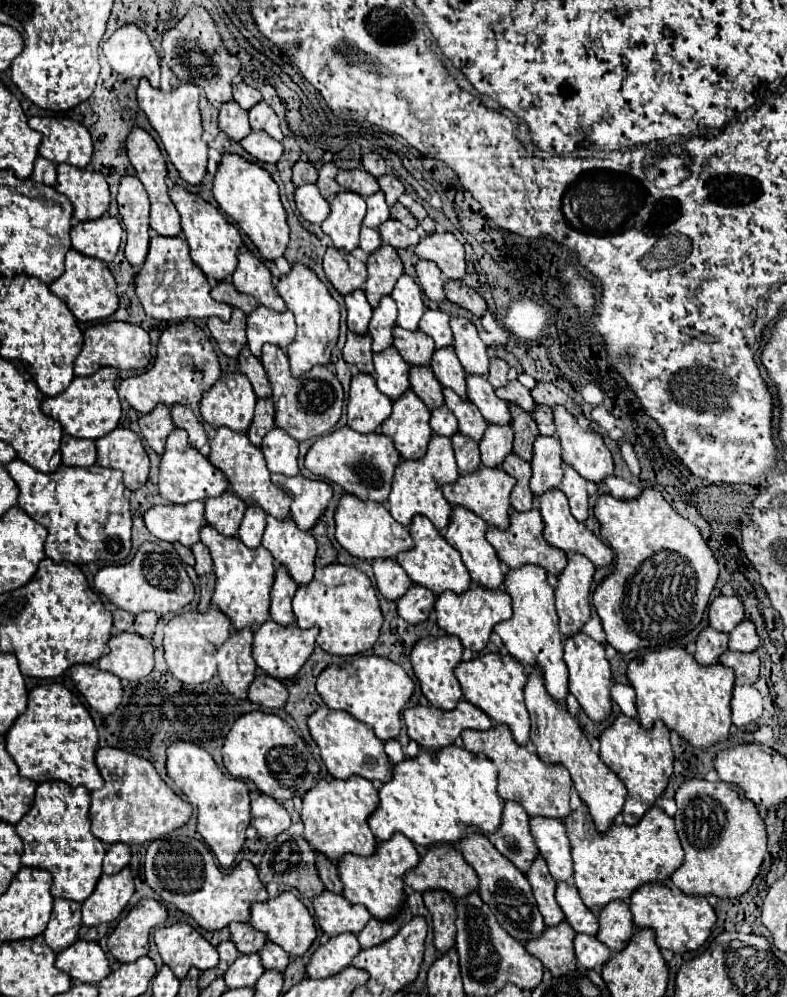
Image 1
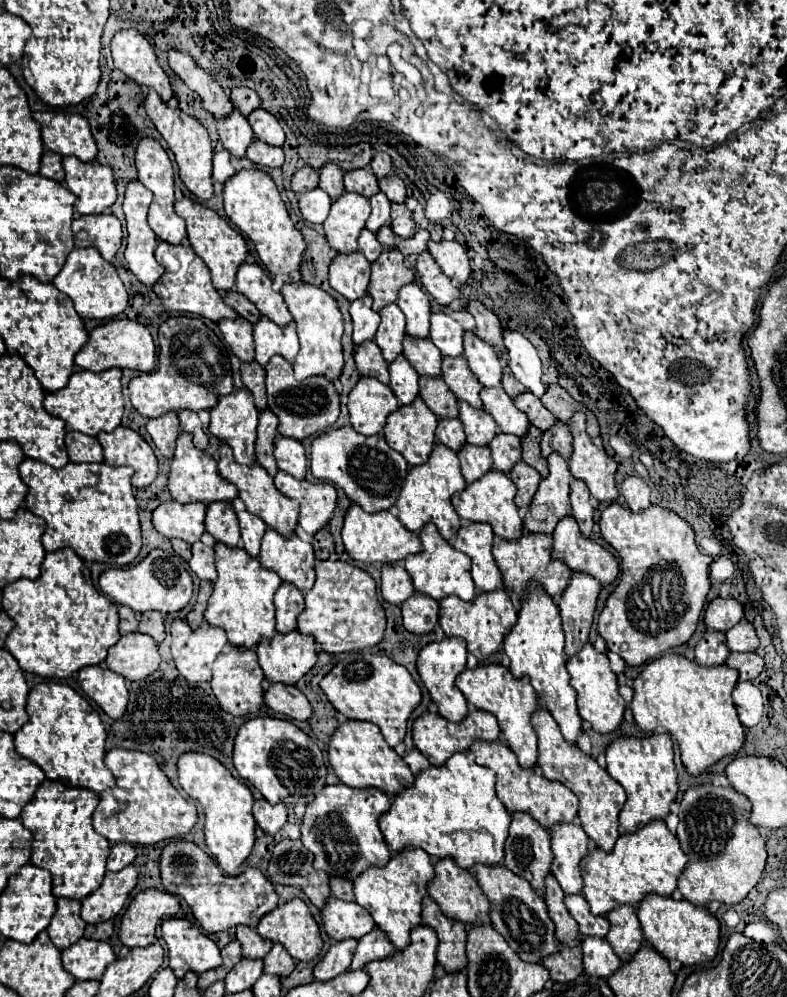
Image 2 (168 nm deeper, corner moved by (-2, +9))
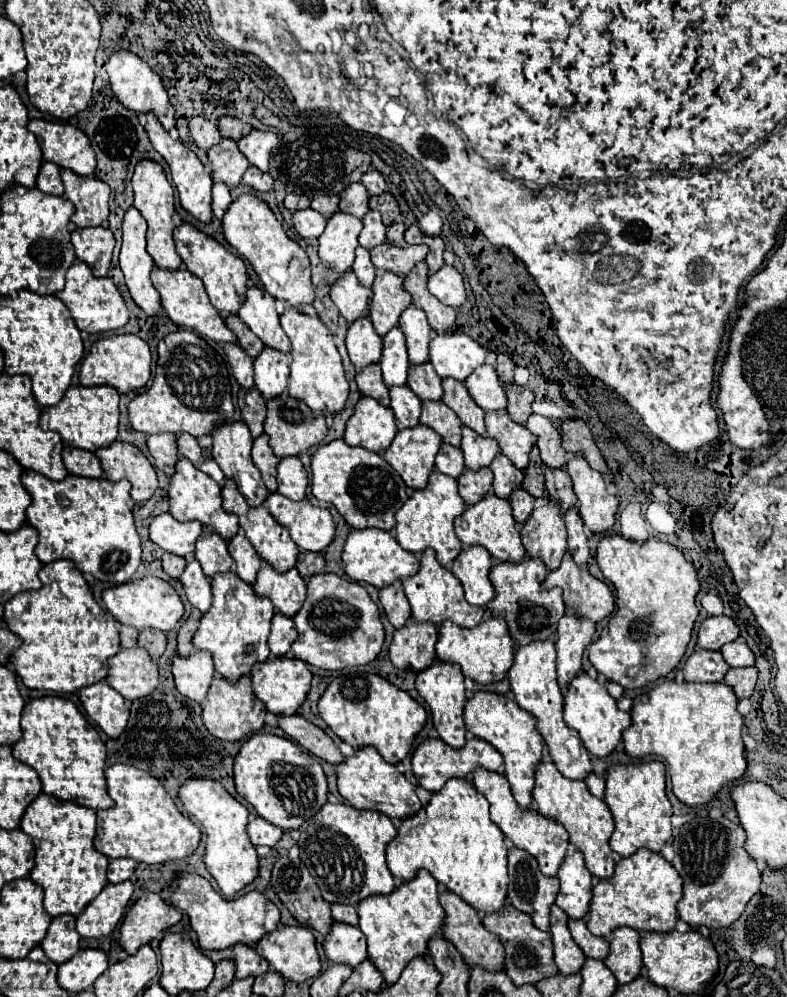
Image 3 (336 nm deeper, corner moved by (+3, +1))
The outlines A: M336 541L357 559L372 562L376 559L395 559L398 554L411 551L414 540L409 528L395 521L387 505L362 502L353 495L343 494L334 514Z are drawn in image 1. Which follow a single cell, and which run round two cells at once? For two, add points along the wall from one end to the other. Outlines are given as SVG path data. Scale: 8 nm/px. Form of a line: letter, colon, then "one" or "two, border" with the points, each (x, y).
A: one

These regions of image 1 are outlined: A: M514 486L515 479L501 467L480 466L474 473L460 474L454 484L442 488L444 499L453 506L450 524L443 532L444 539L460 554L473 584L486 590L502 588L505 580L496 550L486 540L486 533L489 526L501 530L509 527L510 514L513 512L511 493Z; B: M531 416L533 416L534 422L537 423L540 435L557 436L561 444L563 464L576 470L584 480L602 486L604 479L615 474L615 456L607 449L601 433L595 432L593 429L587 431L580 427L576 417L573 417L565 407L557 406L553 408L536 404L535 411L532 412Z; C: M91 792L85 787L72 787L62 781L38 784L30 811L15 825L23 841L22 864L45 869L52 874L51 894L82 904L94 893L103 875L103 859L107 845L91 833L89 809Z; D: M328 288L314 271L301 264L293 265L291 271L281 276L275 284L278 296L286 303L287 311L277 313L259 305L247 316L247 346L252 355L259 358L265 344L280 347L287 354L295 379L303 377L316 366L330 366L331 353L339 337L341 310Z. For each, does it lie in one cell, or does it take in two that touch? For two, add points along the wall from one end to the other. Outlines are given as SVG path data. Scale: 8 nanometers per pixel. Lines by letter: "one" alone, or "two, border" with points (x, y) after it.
A: two, border (453, 506), (462, 506), (467, 510), (471, 510), (488, 526)
B: two, border (553, 408), (552, 416), (556, 435)
C: one
D: two, border (287, 310), (294, 317), (296, 329), (294, 331), (294, 338), (285, 349)

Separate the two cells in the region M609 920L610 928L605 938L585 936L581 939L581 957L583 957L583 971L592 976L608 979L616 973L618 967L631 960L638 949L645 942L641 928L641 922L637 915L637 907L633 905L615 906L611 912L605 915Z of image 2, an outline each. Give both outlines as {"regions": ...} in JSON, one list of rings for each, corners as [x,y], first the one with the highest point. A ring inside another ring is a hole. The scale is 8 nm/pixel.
{"regions":[[[[633,905],[615,906],[605,915],[605,918],[610,924],[605,940],[609,942],[609,946],[612,946],[621,962],[628,962],[645,942],[637,907]]],[[[585,936],[581,939],[581,957],[583,971],[604,979],[616,973],[623,963],[614,953],[612,946],[609,946],[609,942],[596,936]]]]}

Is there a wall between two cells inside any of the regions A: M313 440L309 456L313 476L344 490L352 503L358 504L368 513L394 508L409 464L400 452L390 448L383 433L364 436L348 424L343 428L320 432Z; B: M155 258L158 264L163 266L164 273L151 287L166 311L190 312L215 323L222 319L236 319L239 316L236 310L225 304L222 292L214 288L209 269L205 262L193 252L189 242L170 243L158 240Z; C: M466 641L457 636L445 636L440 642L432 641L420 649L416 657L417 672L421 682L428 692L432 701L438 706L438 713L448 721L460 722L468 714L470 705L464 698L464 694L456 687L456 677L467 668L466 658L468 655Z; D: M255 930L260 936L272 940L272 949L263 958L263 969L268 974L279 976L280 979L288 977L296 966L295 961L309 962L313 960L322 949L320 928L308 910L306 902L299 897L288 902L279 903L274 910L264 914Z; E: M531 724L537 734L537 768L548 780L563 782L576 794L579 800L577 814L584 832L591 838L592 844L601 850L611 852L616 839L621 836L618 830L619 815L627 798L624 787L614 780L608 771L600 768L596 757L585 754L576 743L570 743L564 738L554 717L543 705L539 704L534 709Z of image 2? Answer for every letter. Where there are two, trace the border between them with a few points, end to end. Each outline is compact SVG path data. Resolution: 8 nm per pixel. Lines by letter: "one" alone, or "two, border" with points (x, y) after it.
A: one
B: one
C: one
D: two, border (273, 943), (280, 943), (294, 961)
E: one

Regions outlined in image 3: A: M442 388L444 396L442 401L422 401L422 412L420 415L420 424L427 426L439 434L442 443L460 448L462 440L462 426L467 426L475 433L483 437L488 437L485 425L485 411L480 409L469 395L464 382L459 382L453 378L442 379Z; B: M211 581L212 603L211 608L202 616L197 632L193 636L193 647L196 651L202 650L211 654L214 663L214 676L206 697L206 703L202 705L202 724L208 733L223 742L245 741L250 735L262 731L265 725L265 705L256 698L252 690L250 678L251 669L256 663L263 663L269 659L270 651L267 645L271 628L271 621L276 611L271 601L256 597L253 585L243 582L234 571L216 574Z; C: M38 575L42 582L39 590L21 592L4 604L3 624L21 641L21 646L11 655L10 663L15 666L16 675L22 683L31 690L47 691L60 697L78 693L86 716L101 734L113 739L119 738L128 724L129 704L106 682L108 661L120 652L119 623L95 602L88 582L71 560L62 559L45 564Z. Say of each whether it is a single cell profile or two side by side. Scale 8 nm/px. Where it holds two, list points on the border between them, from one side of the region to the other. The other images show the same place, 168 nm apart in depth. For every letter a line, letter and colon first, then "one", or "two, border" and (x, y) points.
A: two, border (441, 401), (454, 413), (464, 424)
B: two, border (214, 673), (217, 672), (232, 682), (242, 675), (249, 675)
C: two, border (105, 681), (96, 681), (86, 685), (77, 692)

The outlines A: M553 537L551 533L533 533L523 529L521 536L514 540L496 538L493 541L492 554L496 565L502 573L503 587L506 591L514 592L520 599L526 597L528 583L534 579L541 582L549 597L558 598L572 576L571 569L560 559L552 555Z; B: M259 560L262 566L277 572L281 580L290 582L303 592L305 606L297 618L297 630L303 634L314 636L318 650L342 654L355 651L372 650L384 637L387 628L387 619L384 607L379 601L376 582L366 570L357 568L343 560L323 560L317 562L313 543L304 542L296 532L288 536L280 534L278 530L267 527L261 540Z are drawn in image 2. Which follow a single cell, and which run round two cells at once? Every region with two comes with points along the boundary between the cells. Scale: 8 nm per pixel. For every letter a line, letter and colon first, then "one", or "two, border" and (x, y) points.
A: one
B: two, border (316, 561), (314, 565), (314, 583), (310, 589), (303, 593)

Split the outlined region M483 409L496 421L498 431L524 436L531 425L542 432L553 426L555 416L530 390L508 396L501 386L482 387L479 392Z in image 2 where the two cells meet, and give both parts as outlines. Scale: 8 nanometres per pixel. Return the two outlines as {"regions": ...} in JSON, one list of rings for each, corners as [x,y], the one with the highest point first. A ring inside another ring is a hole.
{"regions":[[[[501,386],[482,387],[479,395],[483,409],[492,415],[492,418],[496,421],[498,431],[514,434],[518,437],[526,434],[531,422],[522,410],[514,406],[511,396],[504,393],[504,389]]],[[[526,389],[525,392],[513,396],[511,399],[514,406],[524,412],[531,425],[538,427],[540,431],[544,432],[547,428],[553,426],[553,422],[555,422],[554,414],[548,408],[545,408],[540,398],[532,394],[530,390]]]]}

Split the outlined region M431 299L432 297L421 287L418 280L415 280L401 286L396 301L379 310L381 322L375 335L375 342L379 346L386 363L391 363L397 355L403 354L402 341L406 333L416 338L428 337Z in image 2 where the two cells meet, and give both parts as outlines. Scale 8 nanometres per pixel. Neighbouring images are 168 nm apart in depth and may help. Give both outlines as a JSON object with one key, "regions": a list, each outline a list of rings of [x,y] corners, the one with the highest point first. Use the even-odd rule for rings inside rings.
{"regions":[[[[418,280],[401,286],[397,299],[399,310],[405,317],[405,331],[416,338],[428,337],[432,297],[421,287]]],[[[391,302],[379,310],[381,322],[375,335],[386,363],[391,363],[397,355],[403,354],[402,341],[405,331],[405,317],[398,304]]]]}

